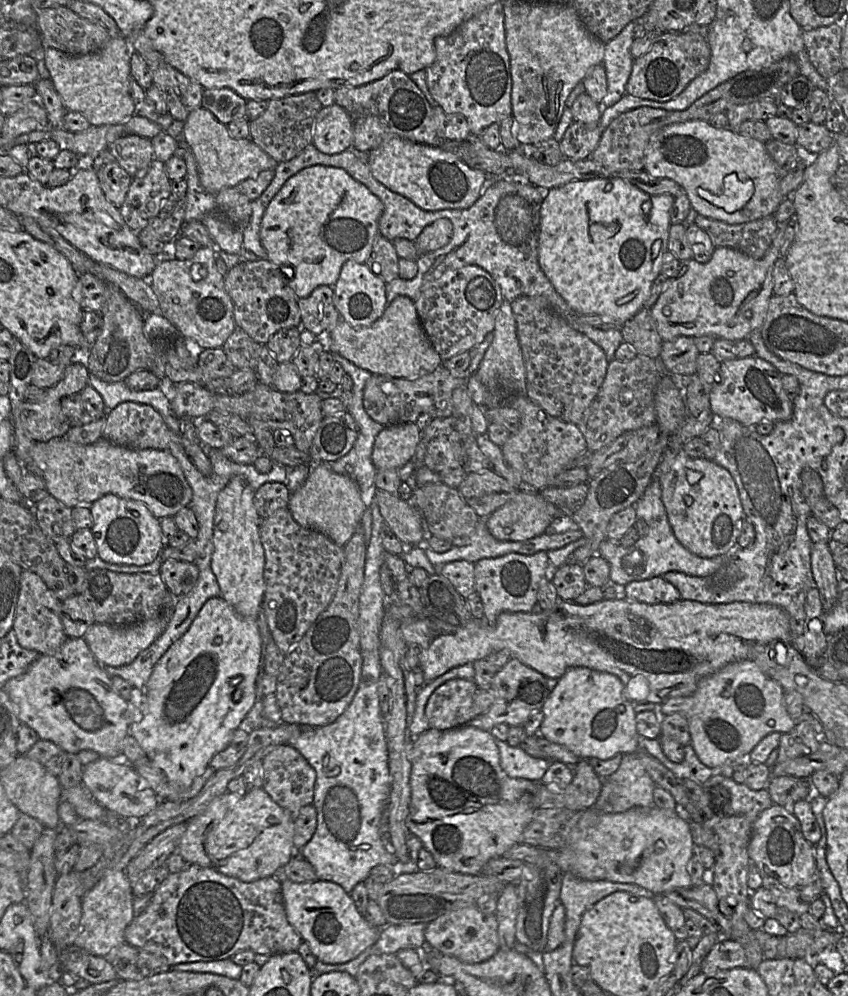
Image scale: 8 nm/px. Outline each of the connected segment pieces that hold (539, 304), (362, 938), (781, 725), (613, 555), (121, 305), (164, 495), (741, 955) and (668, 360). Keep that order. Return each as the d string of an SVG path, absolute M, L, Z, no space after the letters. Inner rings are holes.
M521 295L510 304L526 369L526 396L550 416L578 426L606 376L609 361L603 349L548 311L542 297Z
M331 881L282 882L283 903L289 923L307 942L318 961L327 964L346 963L375 944L381 928L374 927L358 912L344 889Z
M751 660L730 663L719 671L699 680L695 692L688 697L670 698L658 706L660 716L672 713L682 714L689 723L691 744L699 760L712 770L719 770L724 764L735 764L751 751L767 735L791 732L796 721L788 714L784 703L784 689L767 677Z
M652 479L646 488L642 497L634 505L636 509L636 518L644 520L649 526L648 533L639 539L630 547L623 547L619 541L604 540L600 543L597 555L603 557L610 567L610 580L621 586L625 586L632 581L646 580L653 577L662 576L667 572L681 572L689 576L705 577L715 573L723 565L725 556L716 556L713 558L701 558L687 550L675 537L672 528L668 522L666 509L661 499L661 487L657 479Z
M106 282L105 299L106 302L99 312L102 319L101 331L81 357L89 374L102 381L113 383L124 381L136 370L146 370L154 342L148 340L144 334L144 313L117 286Z
M63 436L35 442L31 457L41 471L49 495L70 508L91 505L106 494L115 494L142 502L160 520L174 517L192 499L192 489L178 461L167 450L133 450L103 438L82 445Z
M721 938L709 951L701 965L701 972L714 974L718 971L747 966L745 951L742 946L728 938Z
M679 336L663 341L660 360L671 375L691 377L697 374L696 360L700 354L693 337Z

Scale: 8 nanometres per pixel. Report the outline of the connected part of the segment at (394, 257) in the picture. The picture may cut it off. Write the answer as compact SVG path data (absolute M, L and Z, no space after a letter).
M378 234L366 261L369 269L385 283L399 277L399 257L393 243Z

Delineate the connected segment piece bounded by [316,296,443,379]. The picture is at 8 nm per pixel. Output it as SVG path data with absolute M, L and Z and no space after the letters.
M407 296L396 297L386 306L382 316L369 326L353 327L340 317L332 331L316 335L316 338L323 344L324 350L339 353L356 366L371 372L373 375L415 379L433 372L443 364L440 355L432 346L421 325L414 301Z

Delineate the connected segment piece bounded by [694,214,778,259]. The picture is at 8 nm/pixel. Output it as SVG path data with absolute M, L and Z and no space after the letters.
M698 214L694 223L710 235L716 247L731 247L754 259L765 255L778 229L773 215L742 224L727 224Z

